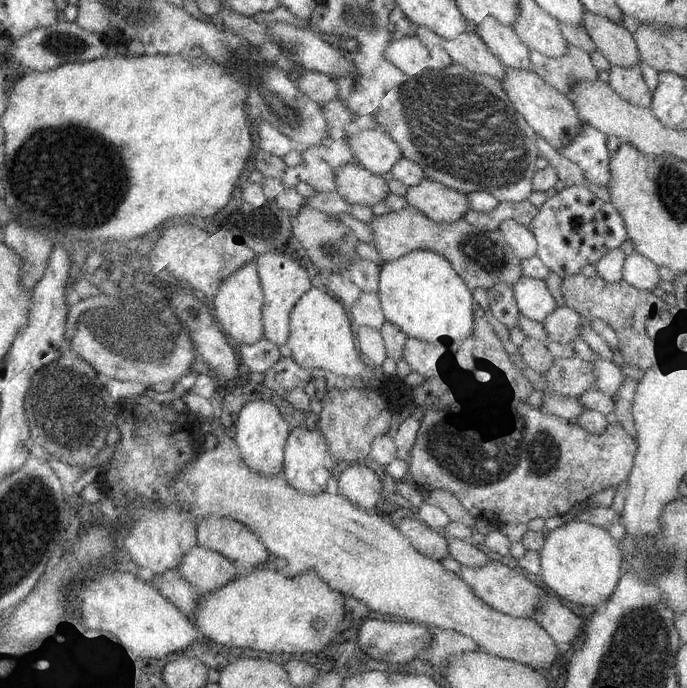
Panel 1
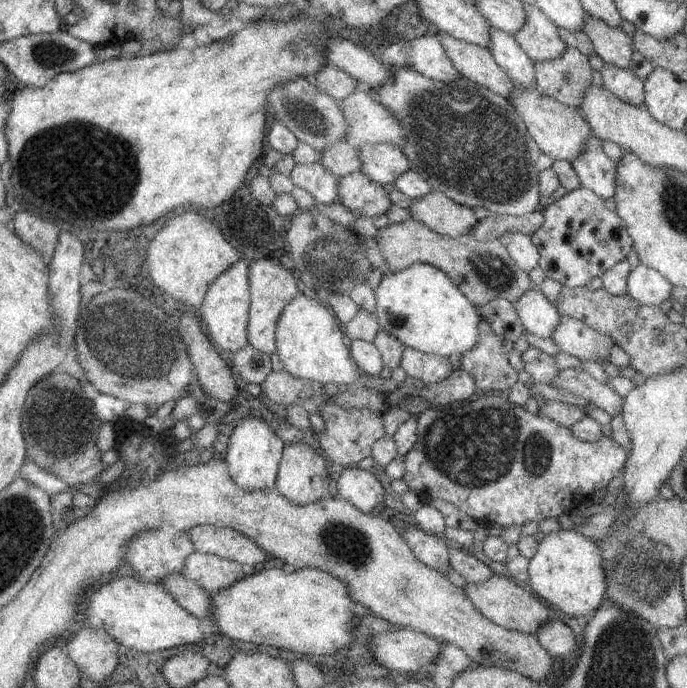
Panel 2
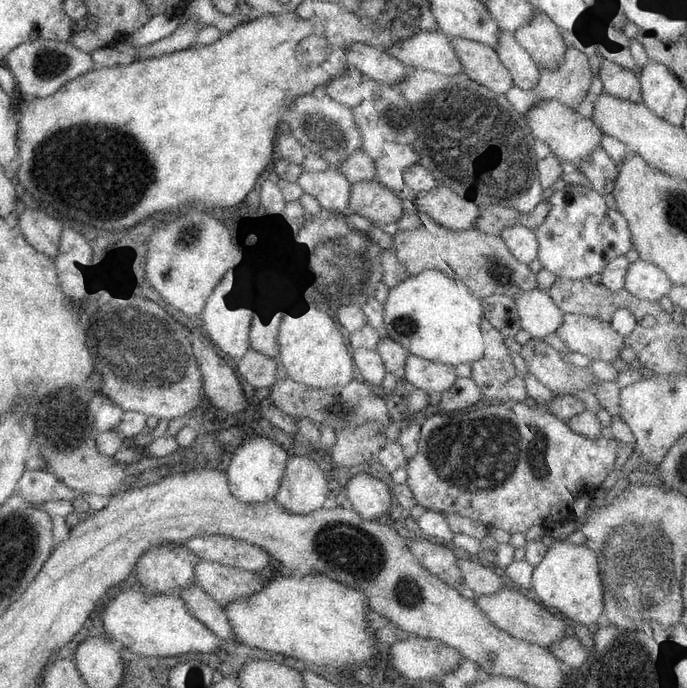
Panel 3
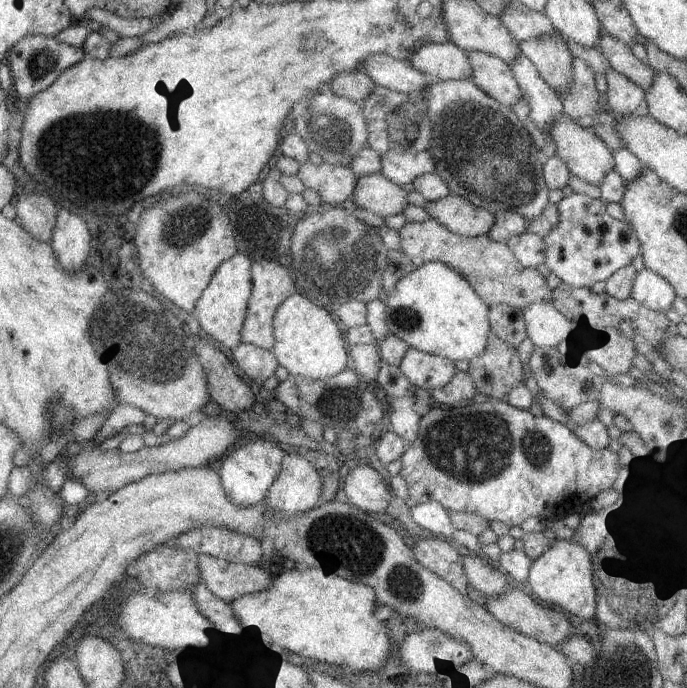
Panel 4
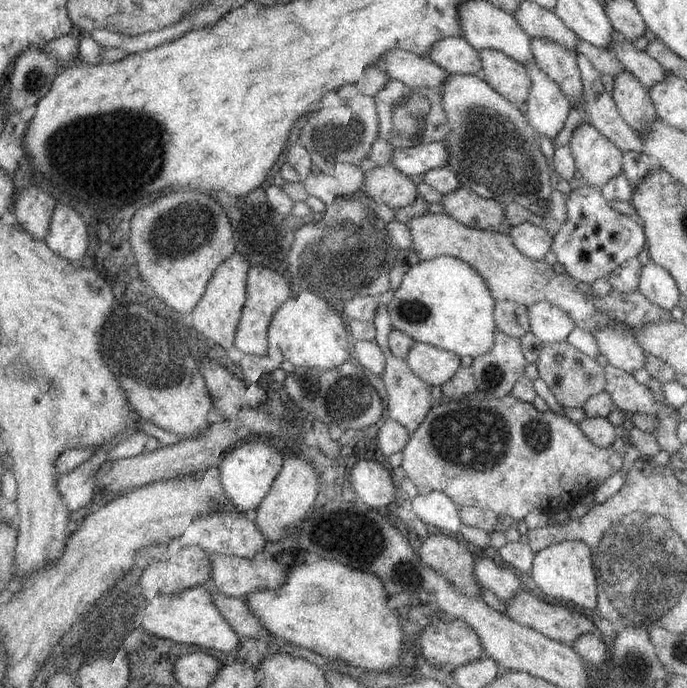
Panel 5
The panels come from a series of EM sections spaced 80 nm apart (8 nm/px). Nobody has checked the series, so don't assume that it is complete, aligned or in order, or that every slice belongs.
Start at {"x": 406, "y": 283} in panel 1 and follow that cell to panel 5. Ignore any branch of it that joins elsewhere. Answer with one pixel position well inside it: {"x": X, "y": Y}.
{"x": 442, "y": 302}

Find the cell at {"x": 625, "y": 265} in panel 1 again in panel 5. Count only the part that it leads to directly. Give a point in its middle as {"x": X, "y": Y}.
{"x": 656, "y": 284}

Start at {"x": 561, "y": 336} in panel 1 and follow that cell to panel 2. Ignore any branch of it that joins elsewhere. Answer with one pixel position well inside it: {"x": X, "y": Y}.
{"x": 571, "y": 338}

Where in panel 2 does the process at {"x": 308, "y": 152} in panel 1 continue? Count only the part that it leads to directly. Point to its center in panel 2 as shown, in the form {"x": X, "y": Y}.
{"x": 341, "y": 159}

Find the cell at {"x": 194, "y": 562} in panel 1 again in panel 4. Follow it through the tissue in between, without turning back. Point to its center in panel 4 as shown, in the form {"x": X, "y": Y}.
{"x": 230, "y": 581}

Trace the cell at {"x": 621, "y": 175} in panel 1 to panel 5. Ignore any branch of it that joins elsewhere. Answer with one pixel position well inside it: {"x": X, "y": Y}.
{"x": 686, "y": 239}

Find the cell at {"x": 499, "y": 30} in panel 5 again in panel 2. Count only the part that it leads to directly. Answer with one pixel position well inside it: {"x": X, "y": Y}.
{"x": 453, "y": 15}

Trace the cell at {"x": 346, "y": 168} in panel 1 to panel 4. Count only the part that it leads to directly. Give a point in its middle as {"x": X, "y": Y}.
{"x": 376, "y": 193}

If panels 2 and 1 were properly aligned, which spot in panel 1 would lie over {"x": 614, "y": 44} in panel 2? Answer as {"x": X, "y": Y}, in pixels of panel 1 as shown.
{"x": 622, "y": 50}

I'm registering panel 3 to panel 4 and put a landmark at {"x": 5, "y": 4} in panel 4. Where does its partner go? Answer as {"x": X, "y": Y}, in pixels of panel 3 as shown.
{"x": 9, "y": 11}

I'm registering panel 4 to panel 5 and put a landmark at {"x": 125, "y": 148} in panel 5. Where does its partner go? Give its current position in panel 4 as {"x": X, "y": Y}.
{"x": 128, "y": 141}

